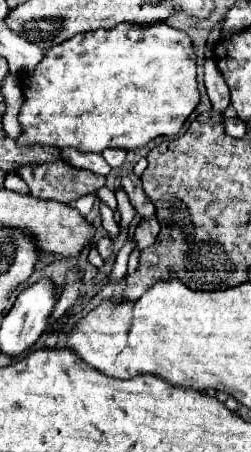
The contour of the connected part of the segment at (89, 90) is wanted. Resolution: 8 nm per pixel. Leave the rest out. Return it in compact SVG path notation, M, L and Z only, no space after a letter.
M117 24L111 30L99 28L95 32L77 34L59 46L51 46L35 74L21 78L21 88L25 94L19 112L23 134L17 142L57 148L73 146L81 152L103 152L105 148L133 150L149 144L157 136L175 136L199 106L193 40L167 24L151 24L151 28Z

